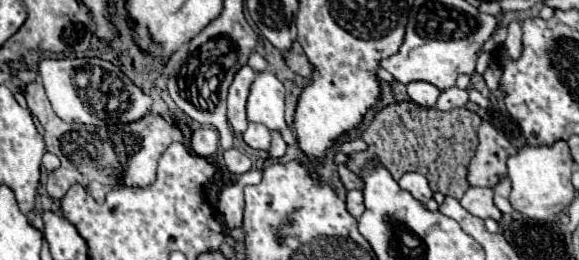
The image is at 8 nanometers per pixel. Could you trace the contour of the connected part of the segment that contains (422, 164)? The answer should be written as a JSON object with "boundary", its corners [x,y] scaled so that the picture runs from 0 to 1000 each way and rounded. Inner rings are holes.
{"boundary":[[[682,392],[672,400],[665,415],[658,415],[641,477],[623,508],[623,531],[630,538],[630,554],[637,562],[630,592],[606,592],[599,615],[599,646],[603,654],[623,654],[623,638],[637,615],[637,608],[651,608],[661,638],[672,646],[672,662],[679,669],[682,692],[689,692],[699,662],[724,662],[741,692],[741,715],[748,723],[748,738],[762,738],[765,754],[782,754],[782,762],[796,762],[803,746],[803,731],[810,723],[807,700],[807,638],[824,577],[824,485],[831,477],[831,454],[807,423],[807,415],[786,415],[775,431],[765,431],[758,415],[731,415],[717,392]]]}

